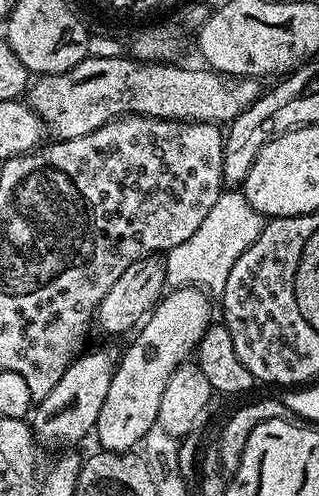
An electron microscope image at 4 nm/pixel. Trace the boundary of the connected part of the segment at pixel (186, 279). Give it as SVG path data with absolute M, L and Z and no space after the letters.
M221 192L218 203L210 207L206 219L186 243L167 250L163 260L165 279L172 289L203 289L209 295L223 294L230 267L238 263L238 255L246 251L262 235L266 224L264 214L260 213L244 198L243 192Z

